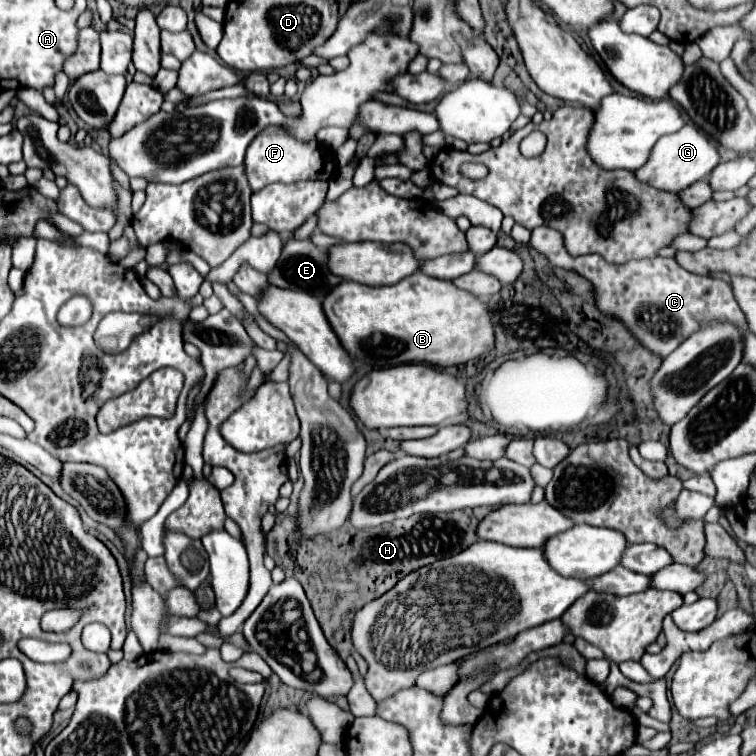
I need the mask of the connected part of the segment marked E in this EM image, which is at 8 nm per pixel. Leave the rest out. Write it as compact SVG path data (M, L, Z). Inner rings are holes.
M289 239L283 247L281 259L277 263L277 267L269 273L269 281L271 285L279 287L279 289L293 289L293 291L305 291L313 297L317 297L319 301L325 299L327 291L335 289L339 285L339 277L333 275L327 267L327 257L329 253L325 249L319 249L317 245L313 245L309 239L301 241L301 239Z

